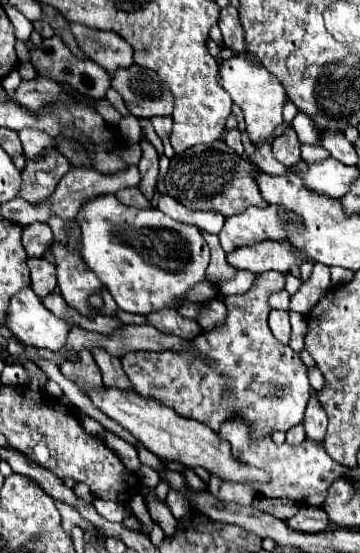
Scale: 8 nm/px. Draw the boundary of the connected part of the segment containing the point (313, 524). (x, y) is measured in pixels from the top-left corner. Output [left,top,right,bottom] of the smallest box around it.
[288,506,328,532]

